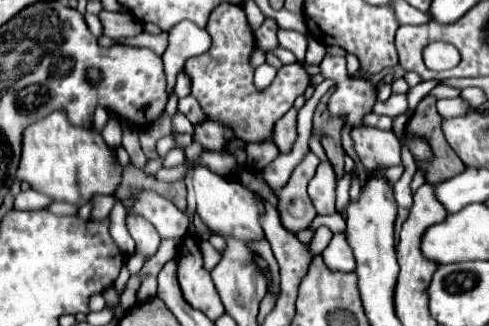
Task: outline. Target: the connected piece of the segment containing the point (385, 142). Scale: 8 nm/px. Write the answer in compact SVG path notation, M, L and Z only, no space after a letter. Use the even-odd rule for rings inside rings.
M355 127L351 131L355 149L369 171L401 165L401 145L393 131Z

